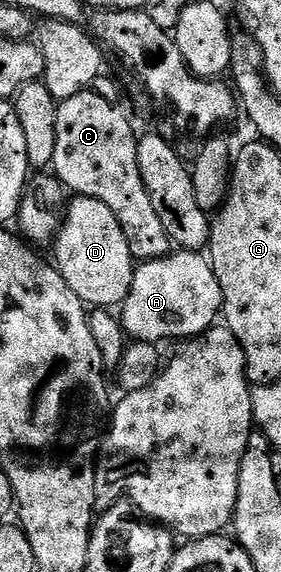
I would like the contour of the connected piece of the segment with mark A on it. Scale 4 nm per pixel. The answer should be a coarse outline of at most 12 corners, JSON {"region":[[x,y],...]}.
{"region":[[209,257],[143,261],[120,307],[134,342],[196,338],[221,314]]}

